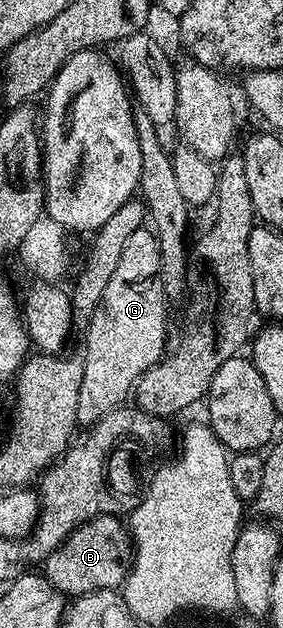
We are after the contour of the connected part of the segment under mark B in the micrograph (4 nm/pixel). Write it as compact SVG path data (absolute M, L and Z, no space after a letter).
M99 516L78 526L50 554L42 565L42 575L63 592L65 597L75 598L86 592L116 590L128 579L128 570L132 567L132 538L127 527L122 525L119 516Z

